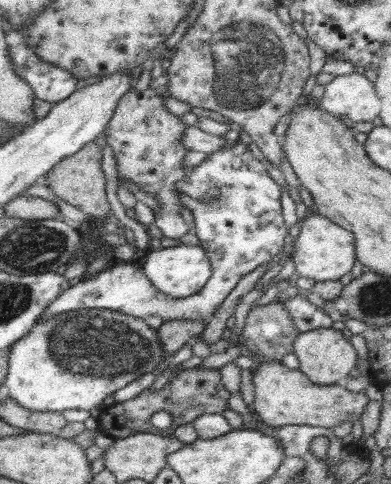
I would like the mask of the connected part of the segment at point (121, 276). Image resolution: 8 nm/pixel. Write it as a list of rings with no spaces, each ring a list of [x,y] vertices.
[[[239,140],[231,141],[230,147],[226,147],[222,151],[210,153],[200,165],[188,168],[186,177],[182,181],[178,181],[176,187],[182,193],[182,197],[180,197],[182,204],[190,210],[194,217],[195,227],[193,232],[200,239],[200,247],[207,252],[213,270],[210,280],[200,292],[190,295],[190,297],[176,299],[155,289],[150,279],[143,271],[140,271],[136,263],[114,265],[114,267],[106,267],[98,274],[84,275],[84,278],[76,286],[72,285],[69,289],[62,291],[60,296],[54,299],[49,306],[46,306],[46,310],[38,316],[36,325],[50,319],[52,315],[82,308],[116,310],[142,319],[146,319],[151,315],[160,315],[164,322],[174,319],[207,320],[212,317],[220,304],[226,299],[226,296],[234,290],[234,287],[244,275],[252,273],[256,267],[272,261],[274,256],[285,245],[284,240],[288,237],[288,231],[285,228],[281,209],[280,194],[282,189],[270,177],[263,163],[254,158],[249,148],[240,143]]]

